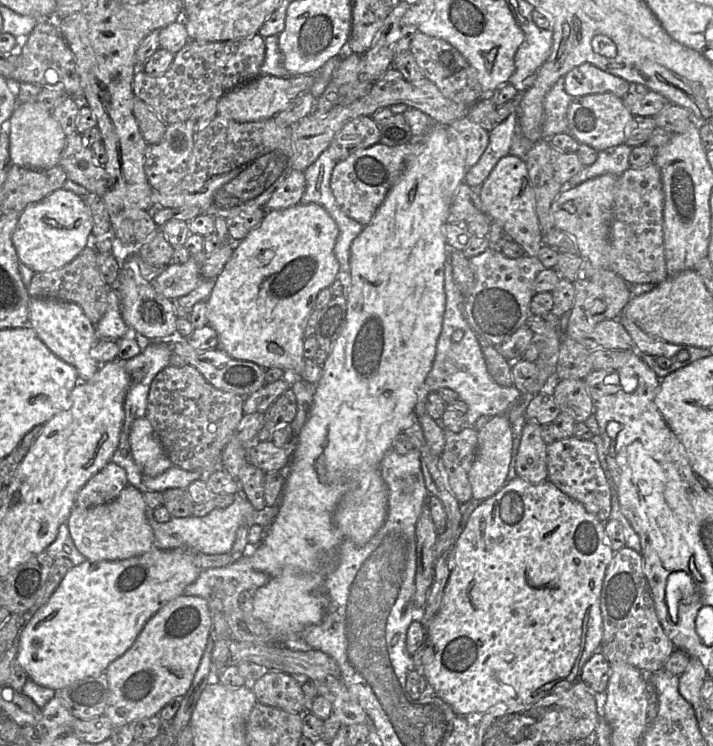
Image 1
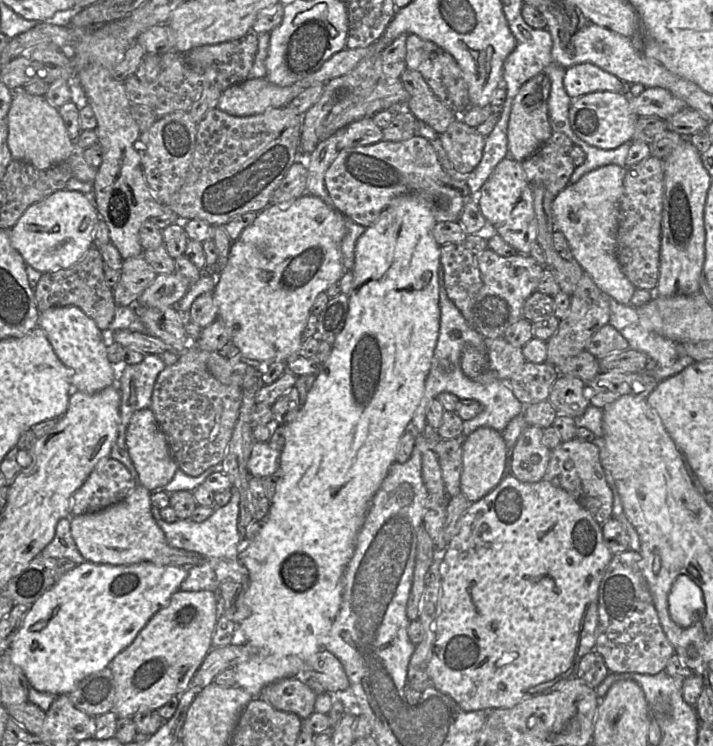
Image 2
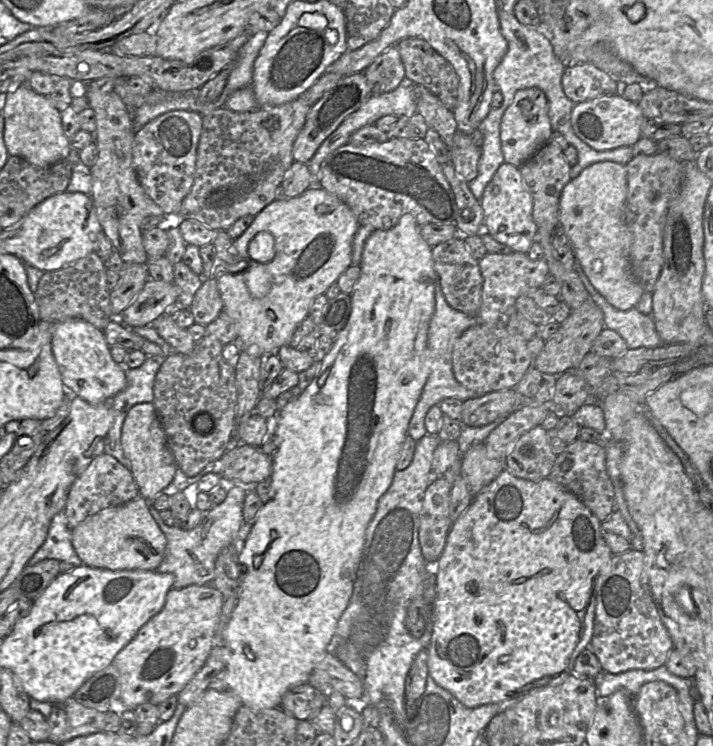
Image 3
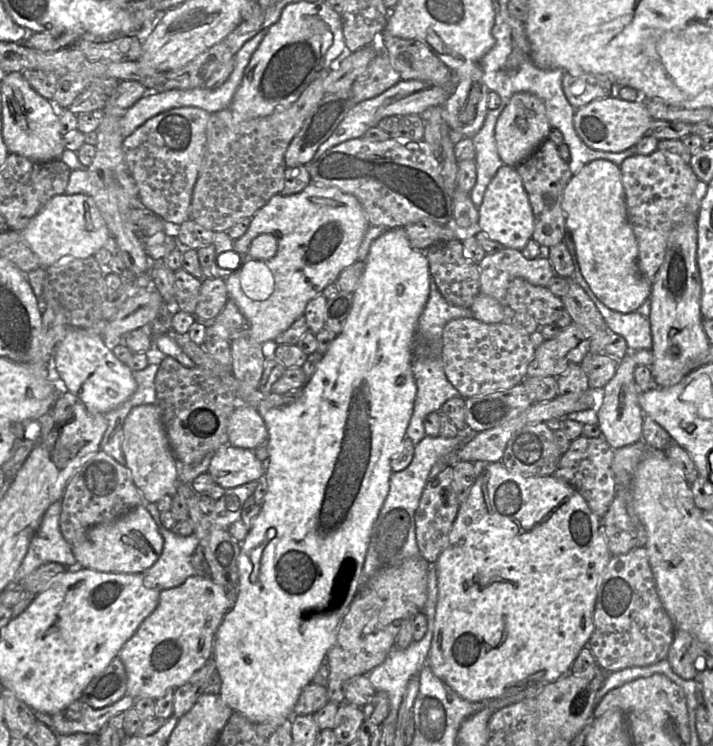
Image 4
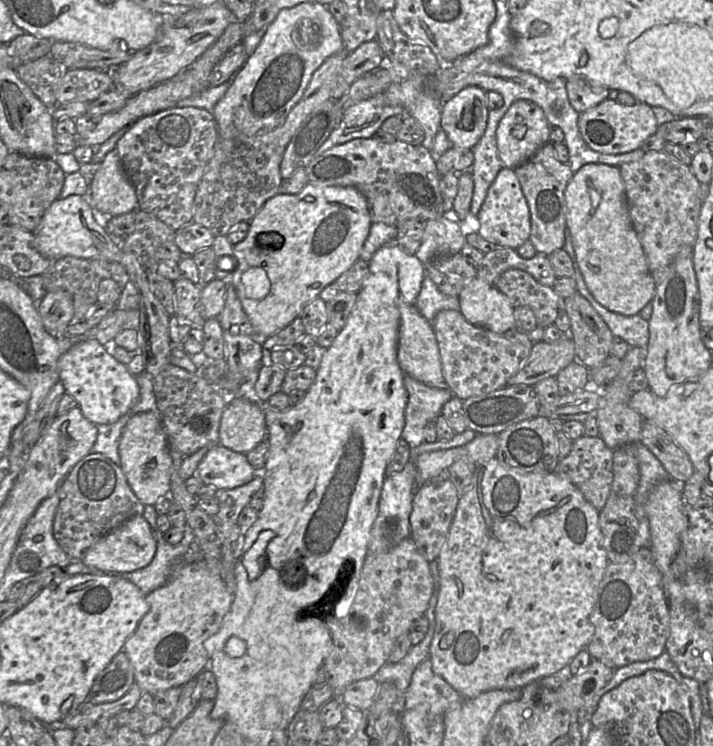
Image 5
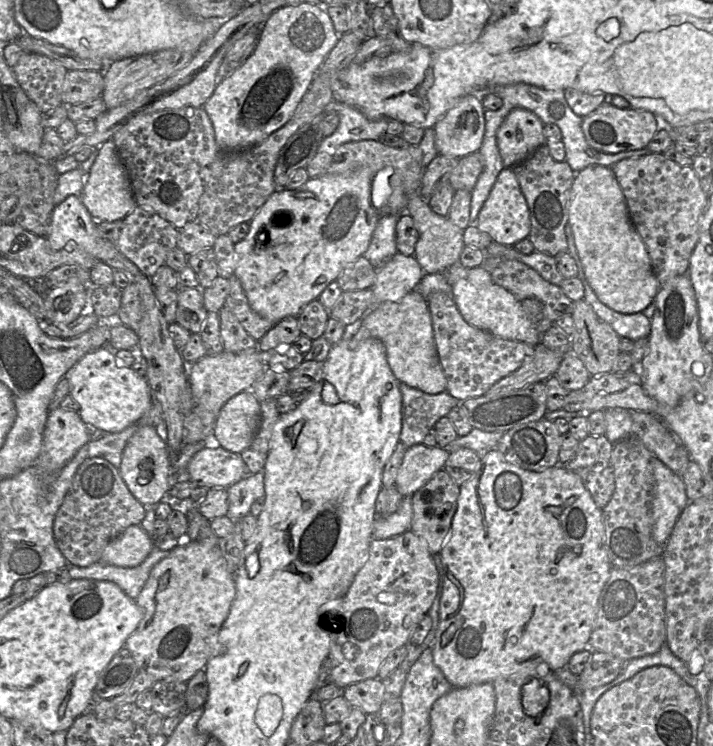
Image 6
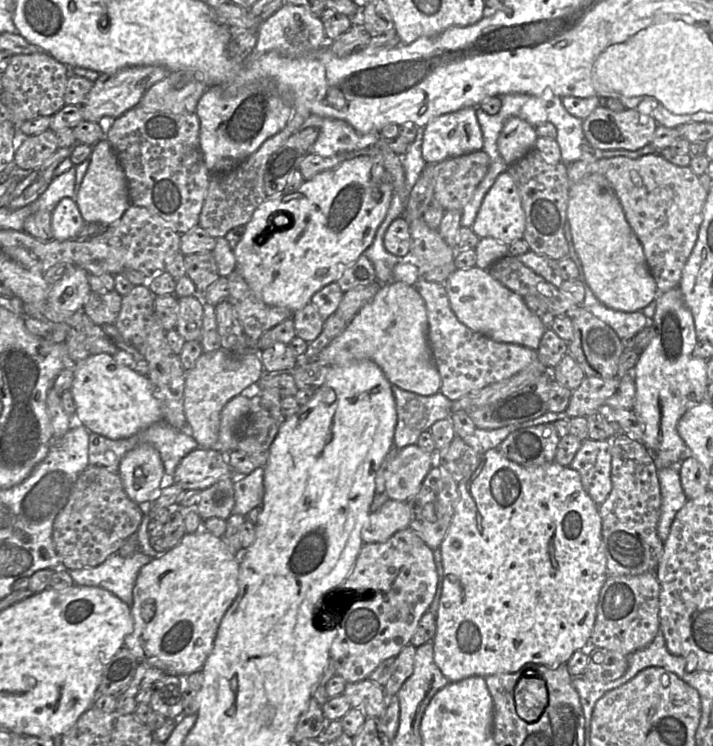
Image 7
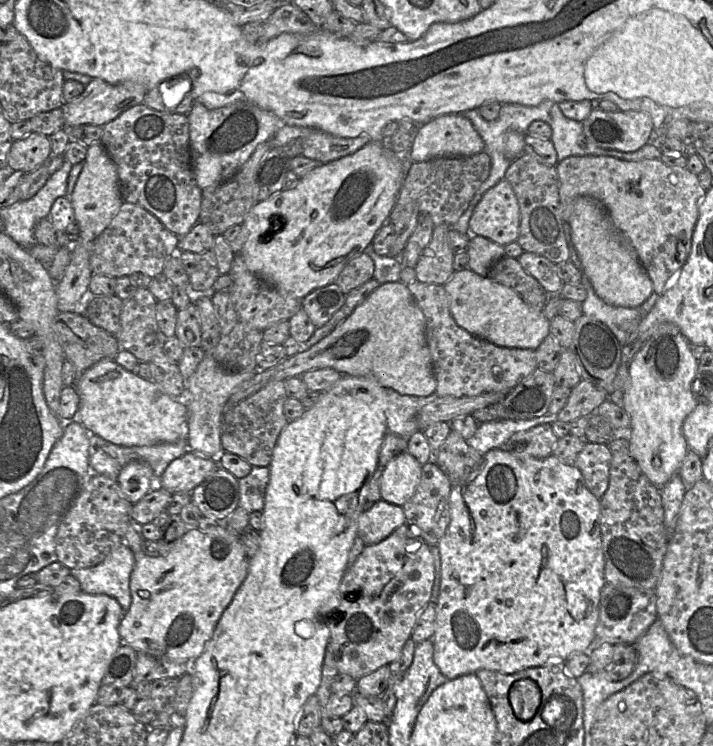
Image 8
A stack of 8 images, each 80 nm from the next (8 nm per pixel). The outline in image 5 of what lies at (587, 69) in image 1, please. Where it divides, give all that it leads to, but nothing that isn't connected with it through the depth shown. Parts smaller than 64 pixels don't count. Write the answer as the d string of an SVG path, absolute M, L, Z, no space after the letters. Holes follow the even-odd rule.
M584 78L567 79L566 90L570 104L580 114L597 106L610 94L608 88L593 85Z

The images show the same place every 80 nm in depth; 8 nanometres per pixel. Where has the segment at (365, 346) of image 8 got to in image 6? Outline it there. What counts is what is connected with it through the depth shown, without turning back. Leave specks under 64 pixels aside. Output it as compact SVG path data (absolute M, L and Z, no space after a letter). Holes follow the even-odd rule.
M413 290L397 301L376 305L360 319L355 339L379 339L386 351L387 362L400 383L427 394L446 392L447 381L435 346L431 315L427 301Z

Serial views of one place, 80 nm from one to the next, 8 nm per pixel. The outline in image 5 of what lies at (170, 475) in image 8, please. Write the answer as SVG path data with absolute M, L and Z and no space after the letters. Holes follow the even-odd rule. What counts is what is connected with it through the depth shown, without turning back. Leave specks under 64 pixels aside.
M216 445L200 461L193 476L198 477L204 485L228 490L250 482L257 473L260 472L250 465L246 454Z

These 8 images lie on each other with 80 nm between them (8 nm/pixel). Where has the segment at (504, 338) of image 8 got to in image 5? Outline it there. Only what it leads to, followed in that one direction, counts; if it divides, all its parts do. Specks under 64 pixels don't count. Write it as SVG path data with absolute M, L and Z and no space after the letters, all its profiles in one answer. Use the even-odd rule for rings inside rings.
M476 276L458 296L460 312L470 324L495 333L516 329L515 308L495 286Z

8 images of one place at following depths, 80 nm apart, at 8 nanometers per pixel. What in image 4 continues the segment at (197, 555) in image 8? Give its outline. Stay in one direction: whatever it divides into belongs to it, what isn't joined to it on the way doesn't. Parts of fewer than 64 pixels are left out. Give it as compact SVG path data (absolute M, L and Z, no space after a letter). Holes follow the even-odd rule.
M191 576L179 586L161 591L156 609L141 623L118 653L127 673L127 695L135 700L151 698L155 701L165 696L169 690L175 690L186 683L212 658L216 631L227 611L228 600L224 589L209 577Z

